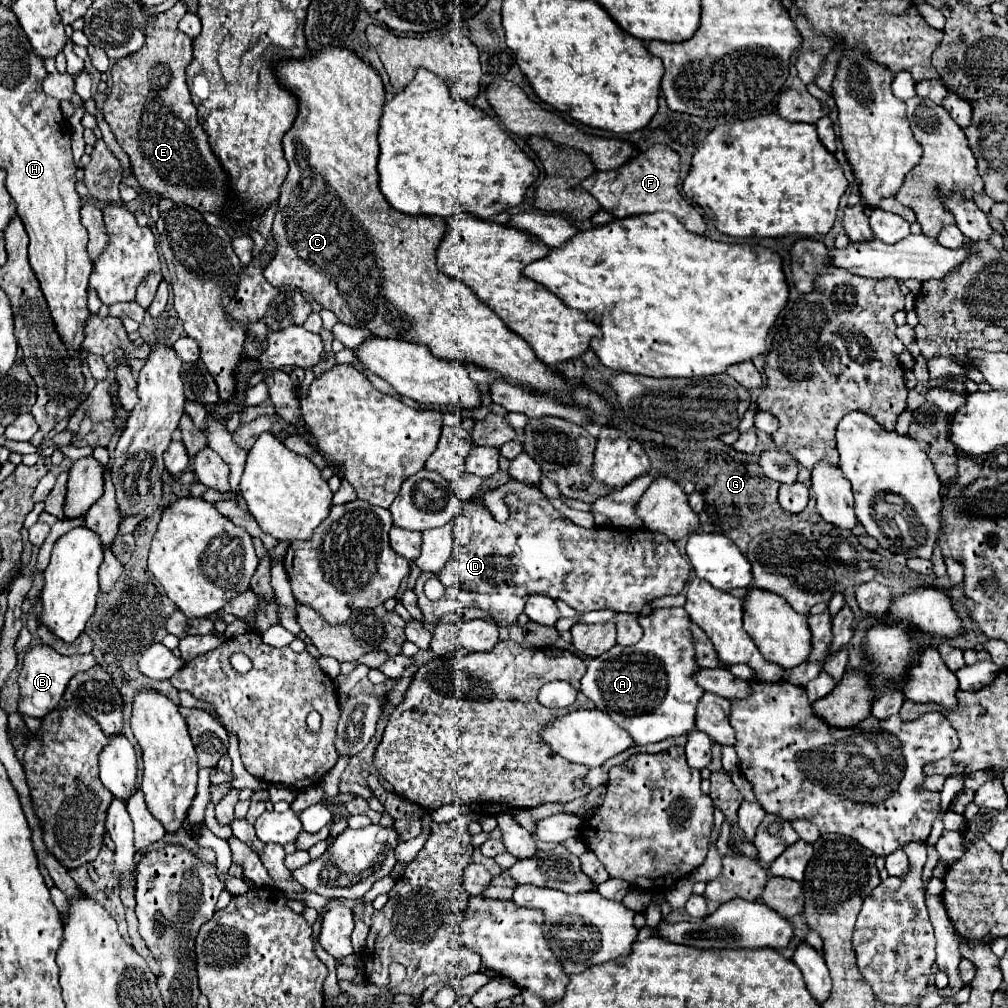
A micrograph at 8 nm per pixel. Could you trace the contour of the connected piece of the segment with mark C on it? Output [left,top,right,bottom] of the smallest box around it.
[265,47,613,419]

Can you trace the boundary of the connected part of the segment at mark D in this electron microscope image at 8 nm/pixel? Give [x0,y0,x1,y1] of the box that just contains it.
[415,493,689,635]

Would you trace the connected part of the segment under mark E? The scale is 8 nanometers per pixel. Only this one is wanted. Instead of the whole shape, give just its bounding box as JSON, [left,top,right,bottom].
[103,1,239,215]

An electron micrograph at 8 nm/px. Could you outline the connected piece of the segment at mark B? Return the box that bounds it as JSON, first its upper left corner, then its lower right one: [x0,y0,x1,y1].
[19,645,95,717]

